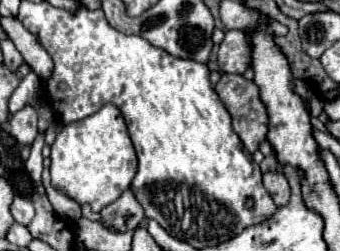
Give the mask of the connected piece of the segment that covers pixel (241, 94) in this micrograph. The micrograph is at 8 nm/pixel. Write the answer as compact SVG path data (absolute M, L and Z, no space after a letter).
M221 74L221 80L215 86L215 92L219 94L221 102L225 104L225 108L229 110L229 114L233 118L233 130L237 132L237 136L241 138L245 148L253 154L257 150L259 142L263 142L265 134L267 134L267 112L265 112L263 102L259 100L257 86L239 74Z

